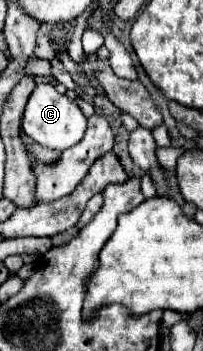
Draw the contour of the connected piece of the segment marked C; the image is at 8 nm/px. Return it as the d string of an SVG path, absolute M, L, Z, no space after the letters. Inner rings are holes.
M37 84L25 106L21 128L37 144L41 144L45 148L53 148L53 150L65 150L83 138L83 132L87 128L87 118L81 114L79 106L73 100L69 100L65 94L59 94L55 90L55 86Z

